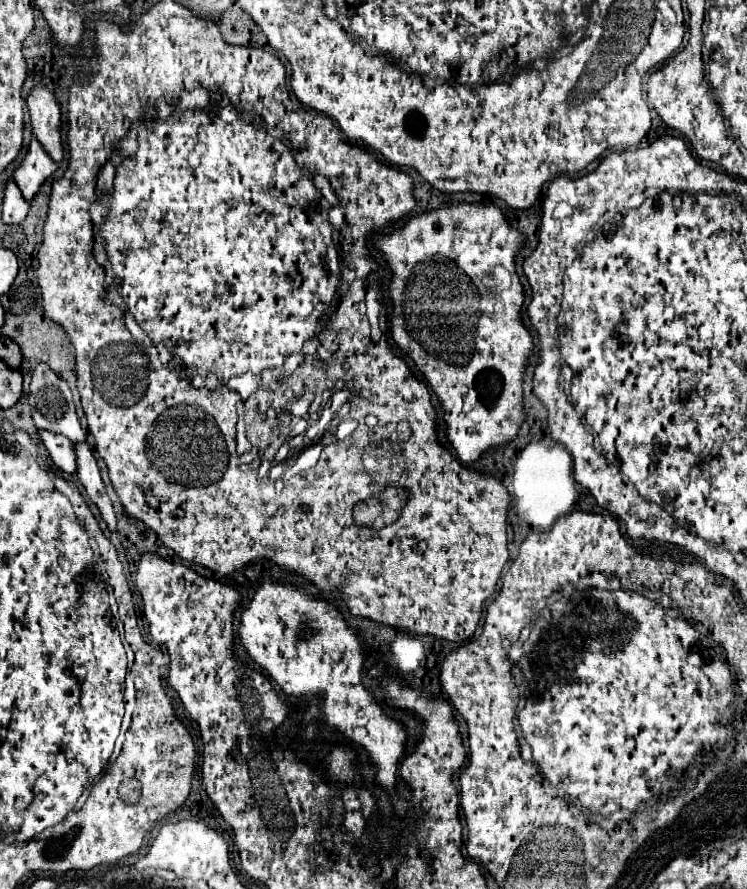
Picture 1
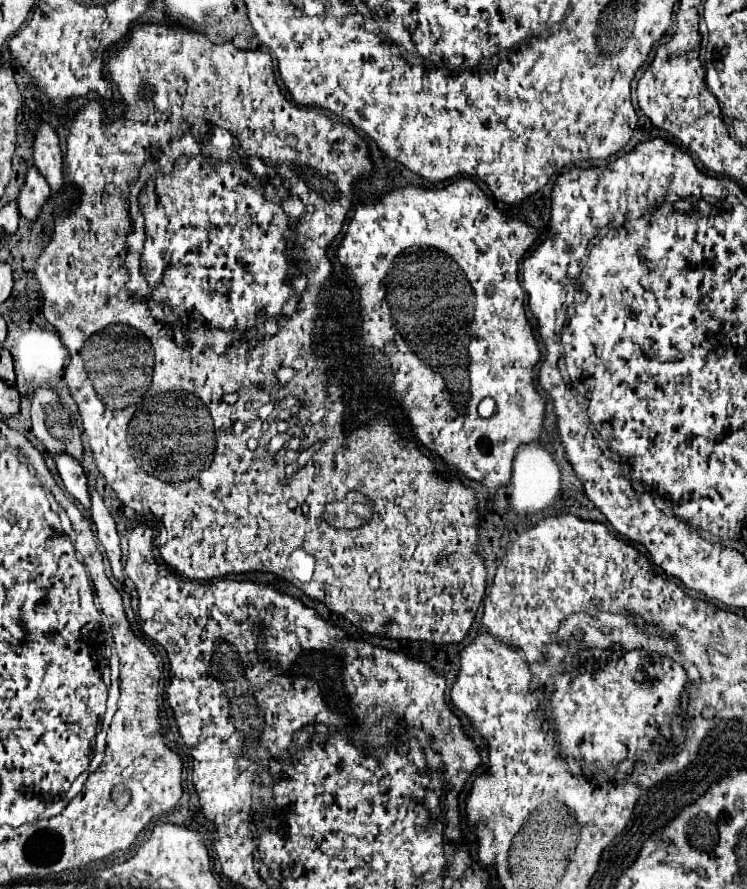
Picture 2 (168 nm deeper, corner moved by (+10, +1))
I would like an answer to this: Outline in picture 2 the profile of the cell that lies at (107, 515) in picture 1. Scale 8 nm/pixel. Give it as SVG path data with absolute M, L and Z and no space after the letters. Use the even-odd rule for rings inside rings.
M90 490L90 496L92 496L90 516L92 516L92 522L96 526L98 540L106 548L106 556L108 556L108 562L112 566L114 578L124 584L126 576L124 576L124 568L122 568L122 552L120 552L120 538L116 534L116 524L114 524L110 512L106 510L100 494L96 490Z

